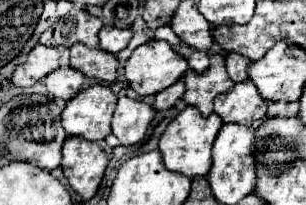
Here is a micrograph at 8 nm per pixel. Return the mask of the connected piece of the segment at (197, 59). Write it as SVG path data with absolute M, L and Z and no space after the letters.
M183 44L183 48L175 48L175 50L181 52L181 56L189 62L189 68L191 68L191 70L195 70L195 72L207 70L207 66L209 66L209 56L207 56L207 52L193 50L193 48L189 48L189 46L185 48L185 44Z

